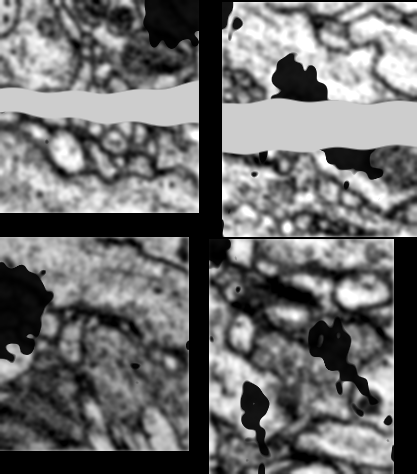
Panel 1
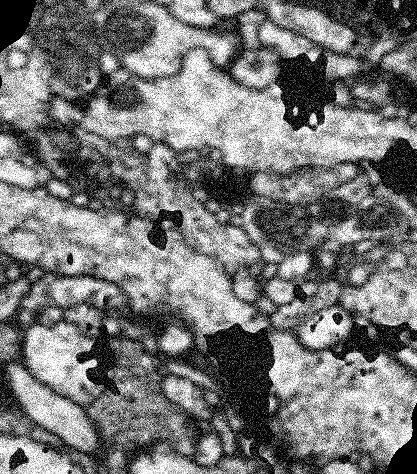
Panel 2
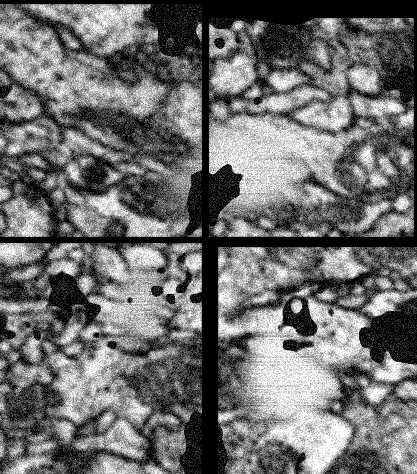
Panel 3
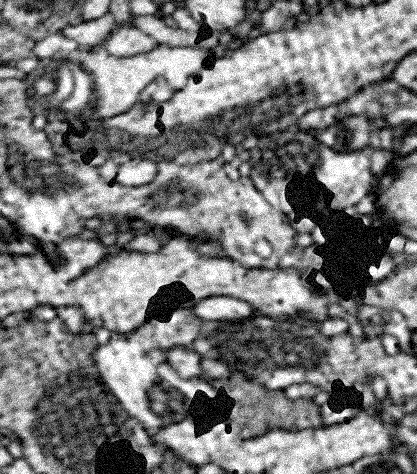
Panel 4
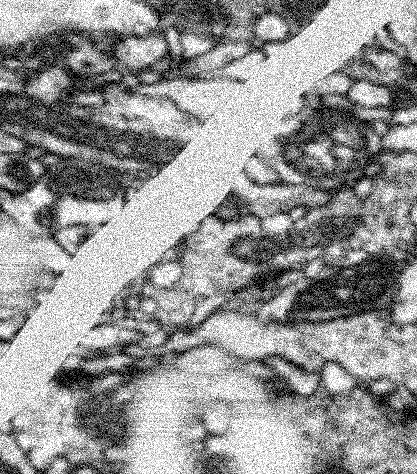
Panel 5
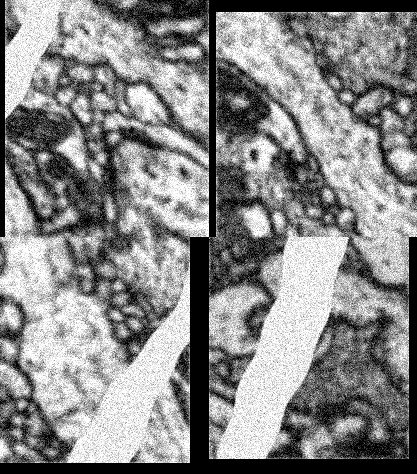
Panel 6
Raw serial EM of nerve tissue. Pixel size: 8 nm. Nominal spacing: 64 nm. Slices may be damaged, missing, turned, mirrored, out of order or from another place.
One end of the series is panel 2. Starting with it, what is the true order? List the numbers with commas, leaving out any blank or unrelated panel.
2, 1, 6, 4, 3, 5

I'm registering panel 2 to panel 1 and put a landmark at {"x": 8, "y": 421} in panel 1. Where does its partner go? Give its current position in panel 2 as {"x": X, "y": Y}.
{"x": 4, "y": 400}

